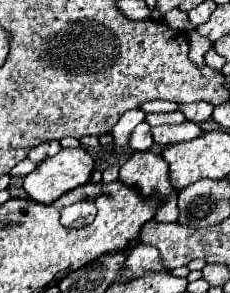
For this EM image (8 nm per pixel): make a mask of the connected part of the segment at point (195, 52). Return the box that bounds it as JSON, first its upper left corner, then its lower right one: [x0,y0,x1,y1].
[188,30,213,67]

